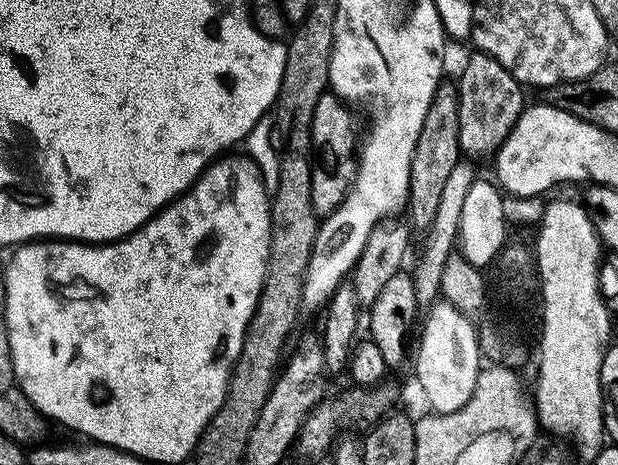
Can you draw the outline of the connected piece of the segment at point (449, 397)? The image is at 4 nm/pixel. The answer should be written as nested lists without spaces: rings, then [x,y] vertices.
[[[440,301],[435,304],[427,312],[428,320],[424,323],[424,332],[420,335],[420,352],[415,352],[414,363],[416,359],[416,379],[420,382],[420,387],[424,390],[424,399],[429,403],[431,410],[437,415],[449,415],[450,413],[458,413],[458,409],[462,409],[470,401],[470,397],[474,397],[474,389],[478,385],[480,380],[480,373],[482,370],[482,364],[480,364],[480,359],[482,360],[482,352],[480,350],[480,339],[478,336],[478,329],[475,328],[471,323],[473,323],[467,316],[463,315],[458,309],[454,309],[449,303]]]

